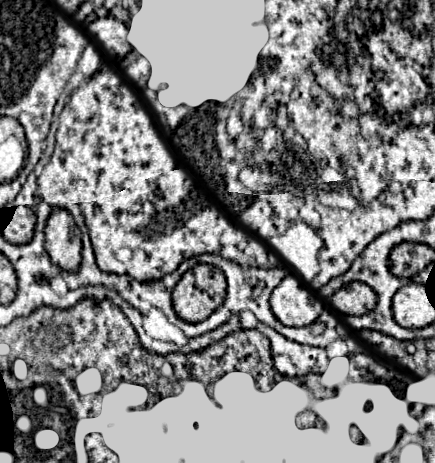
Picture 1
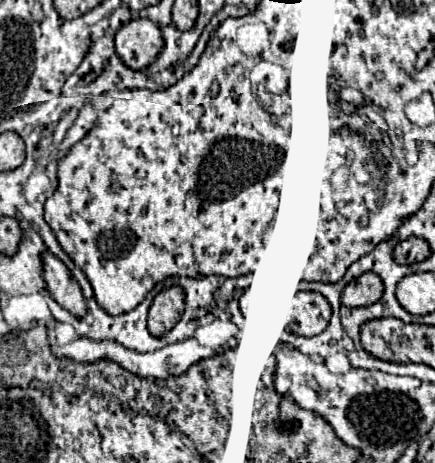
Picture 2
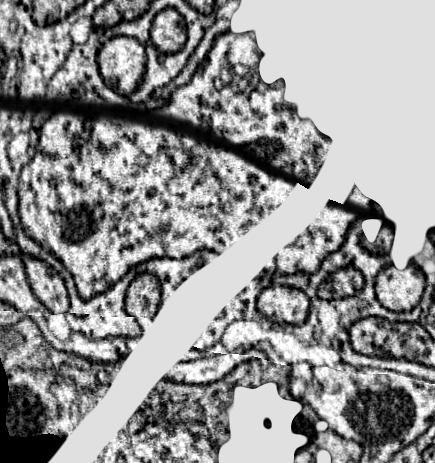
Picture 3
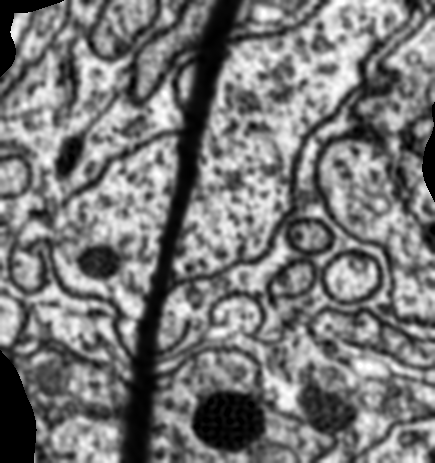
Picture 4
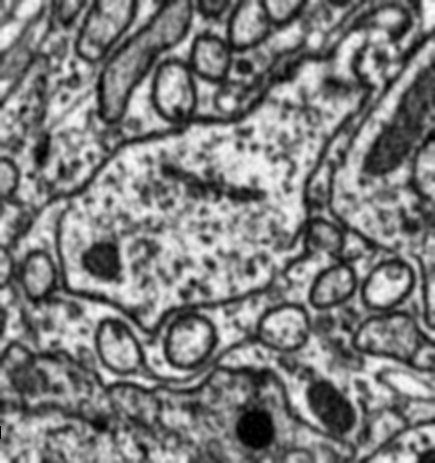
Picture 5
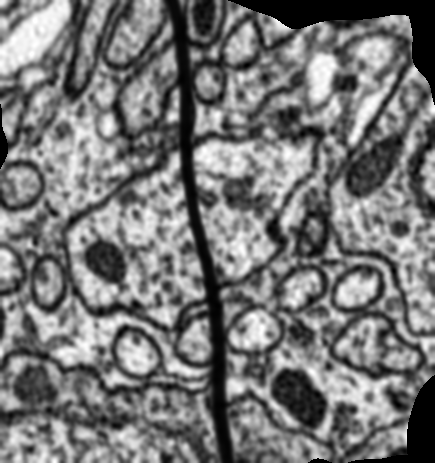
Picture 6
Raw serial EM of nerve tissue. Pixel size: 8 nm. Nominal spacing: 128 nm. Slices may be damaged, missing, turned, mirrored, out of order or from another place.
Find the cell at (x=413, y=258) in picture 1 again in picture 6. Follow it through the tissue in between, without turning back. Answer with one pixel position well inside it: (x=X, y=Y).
(x=314, y=233)

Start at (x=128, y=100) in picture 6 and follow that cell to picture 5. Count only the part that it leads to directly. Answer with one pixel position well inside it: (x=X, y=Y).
(x=130, y=66)

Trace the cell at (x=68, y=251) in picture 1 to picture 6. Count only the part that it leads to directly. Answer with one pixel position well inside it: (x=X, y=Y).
(x=135, y=354)

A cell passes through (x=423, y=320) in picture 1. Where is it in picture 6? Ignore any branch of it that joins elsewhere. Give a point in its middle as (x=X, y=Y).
(x=359, y=288)

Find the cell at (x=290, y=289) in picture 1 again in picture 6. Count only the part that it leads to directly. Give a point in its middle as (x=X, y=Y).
(x=257, y=330)

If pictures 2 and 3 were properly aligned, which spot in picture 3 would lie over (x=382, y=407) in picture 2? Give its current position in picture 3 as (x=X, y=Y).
(x=383, y=403)

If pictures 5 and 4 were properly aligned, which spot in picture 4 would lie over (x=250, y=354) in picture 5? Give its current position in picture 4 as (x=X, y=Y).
(x=228, y=347)

